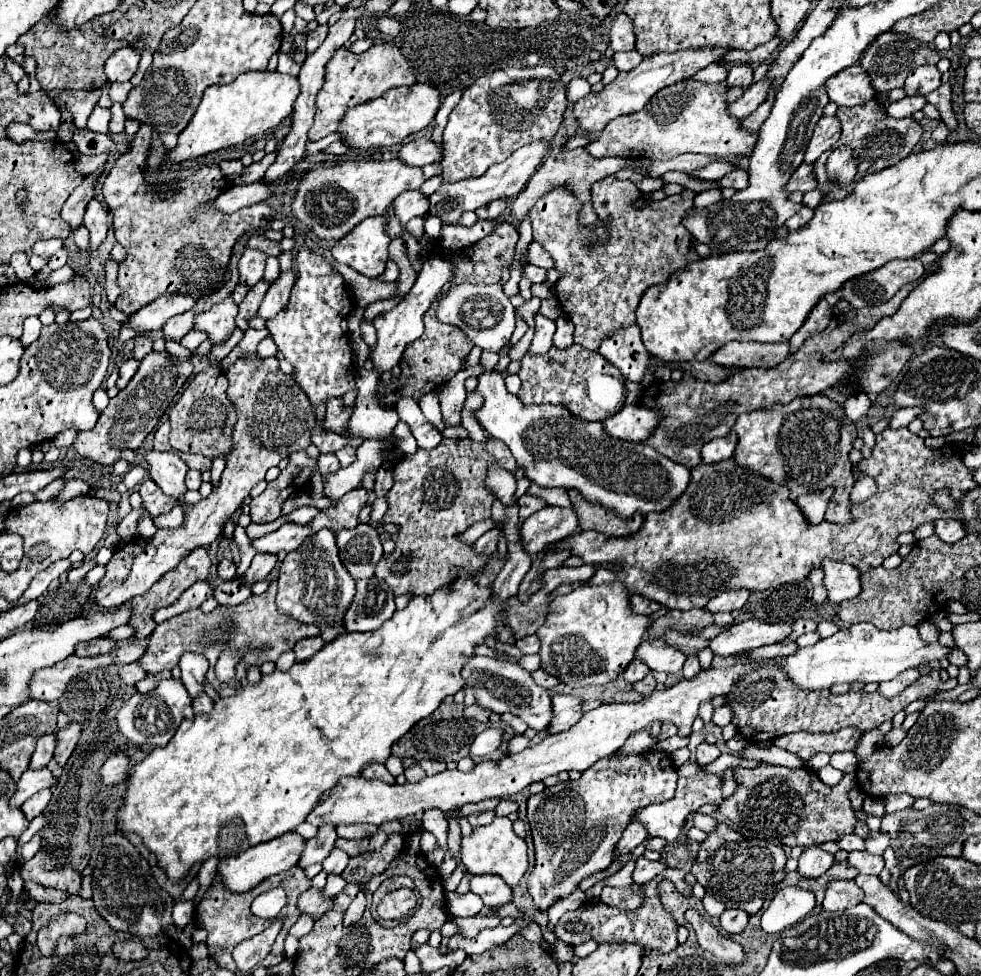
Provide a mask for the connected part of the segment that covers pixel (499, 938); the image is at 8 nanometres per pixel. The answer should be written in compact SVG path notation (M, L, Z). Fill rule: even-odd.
M517 918L513 926L503 927L499 925L493 929L485 929L471 939L455 934L449 938L447 952L443 952L443 954L449 954L449 952L455 952L459 949L464 950L467 955L481 954L494 946L504 944L515 934L515 930L519 930L519 926L525 926L525 924L529 924L529 920Z

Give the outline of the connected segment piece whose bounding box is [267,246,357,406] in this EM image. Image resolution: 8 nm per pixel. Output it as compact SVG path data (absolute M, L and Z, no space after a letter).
M307 246L297 250L297 272L299 278L291 290L287 306L267 322L267 330L285 360L293 364L297 384L315 406L319 402L327 402L331 396L343 396L355 388L357 366L347 334L341 330L341 320L347 318L353 302L343 276L333 270L323 256Z

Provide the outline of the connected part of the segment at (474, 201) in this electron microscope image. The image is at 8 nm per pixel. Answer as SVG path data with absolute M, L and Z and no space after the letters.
M539 140L539 142L531 142L519 150L515 150L505 162L499 162L495 166L491 166L483 176L479 178L469 178L469 180L461 180L455 184L441 184L441 188L437 192L433 192L429 196L431 202L431 214L439 216L443 220L443 224L453 224L457 222L457 218L467 212L467 210L475 210L479 206L485 206L497 198L509 198L509 196L517 196L523 186L527 184L527 180L531 178L531 174L539 168L539 164L543 162L543 156L549 152L551 142L547 140Z

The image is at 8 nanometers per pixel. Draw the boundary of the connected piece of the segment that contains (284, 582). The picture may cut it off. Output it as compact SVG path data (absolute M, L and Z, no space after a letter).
M319 530L303 542L295 552L287 554L279 568L279 592L277 606L283 614L297 618L299 622L317 624L325 642L343 634L343 614L347 612L351 598L355 596L355 580L347 574L339 562L335 534L331 530Z

